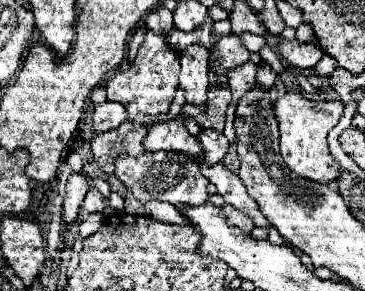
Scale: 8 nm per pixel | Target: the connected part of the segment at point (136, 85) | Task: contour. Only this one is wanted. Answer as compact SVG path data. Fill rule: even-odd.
M146 30L146 38L134 58L134 62L130 64L128 70L116 74L108 86L108 100L110 102L120 102L124 104L124 108L128 110L128 118L136 120L136 116L156 116L156 114L164 114L168 112L174 94L178 90L178 74L180 74L180 54L170 48L170 44L166 42L164 34L156 34L154 30Z

